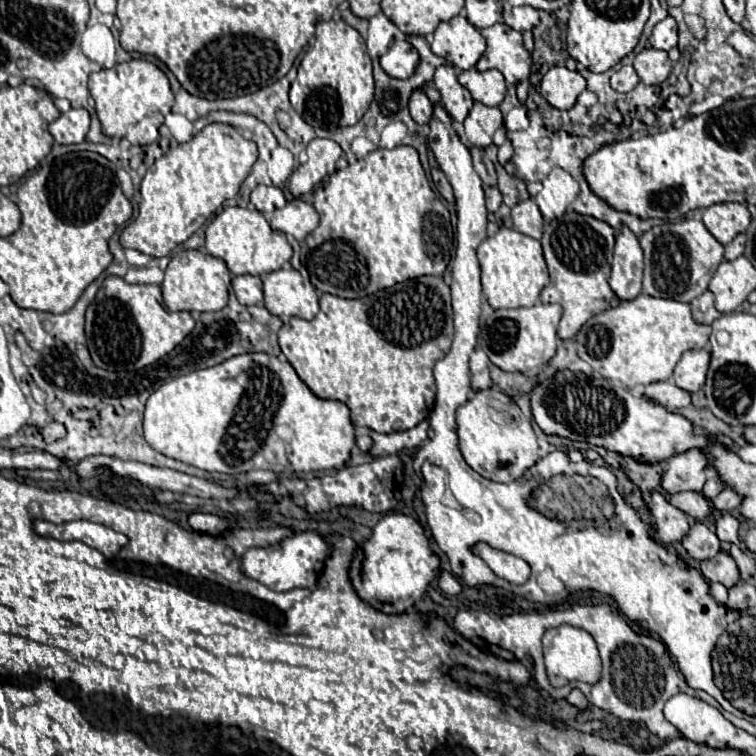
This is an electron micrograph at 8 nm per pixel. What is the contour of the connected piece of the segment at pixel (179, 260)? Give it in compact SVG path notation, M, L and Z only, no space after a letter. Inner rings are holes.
M200 251L176 253L166 267L166 277L162 283L164 303L170 311L220 311L228 303L232 279L233 275L222 259Z

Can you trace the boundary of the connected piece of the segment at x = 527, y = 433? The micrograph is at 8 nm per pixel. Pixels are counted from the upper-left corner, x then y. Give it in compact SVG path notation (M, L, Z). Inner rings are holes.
M488 387L474 391L472 397L456 411L458 439L464 461L482 477L490 481L510 483L524 475L538 459L538 443L530 419L522 409L502 391Z

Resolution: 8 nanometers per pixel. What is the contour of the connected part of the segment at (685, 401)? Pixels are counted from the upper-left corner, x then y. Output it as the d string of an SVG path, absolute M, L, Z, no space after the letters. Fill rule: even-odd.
M668 381L646 385L646 395L648 395L652 401L660 403L662 407L666 407L666 409L670 409L670 411L678 411L678 409L690 405L690 395L688 395L688 391L676 387L674 383L668 383Z

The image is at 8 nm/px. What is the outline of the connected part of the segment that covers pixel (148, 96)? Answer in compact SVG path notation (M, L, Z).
M132 59L128 63L118 63L112 69L92 73L88 89L96 101L96 115L100 119L102 133L116 139L128 139L132 145L140 147L158 139L158 129L174 105L168 77L144 59Z

